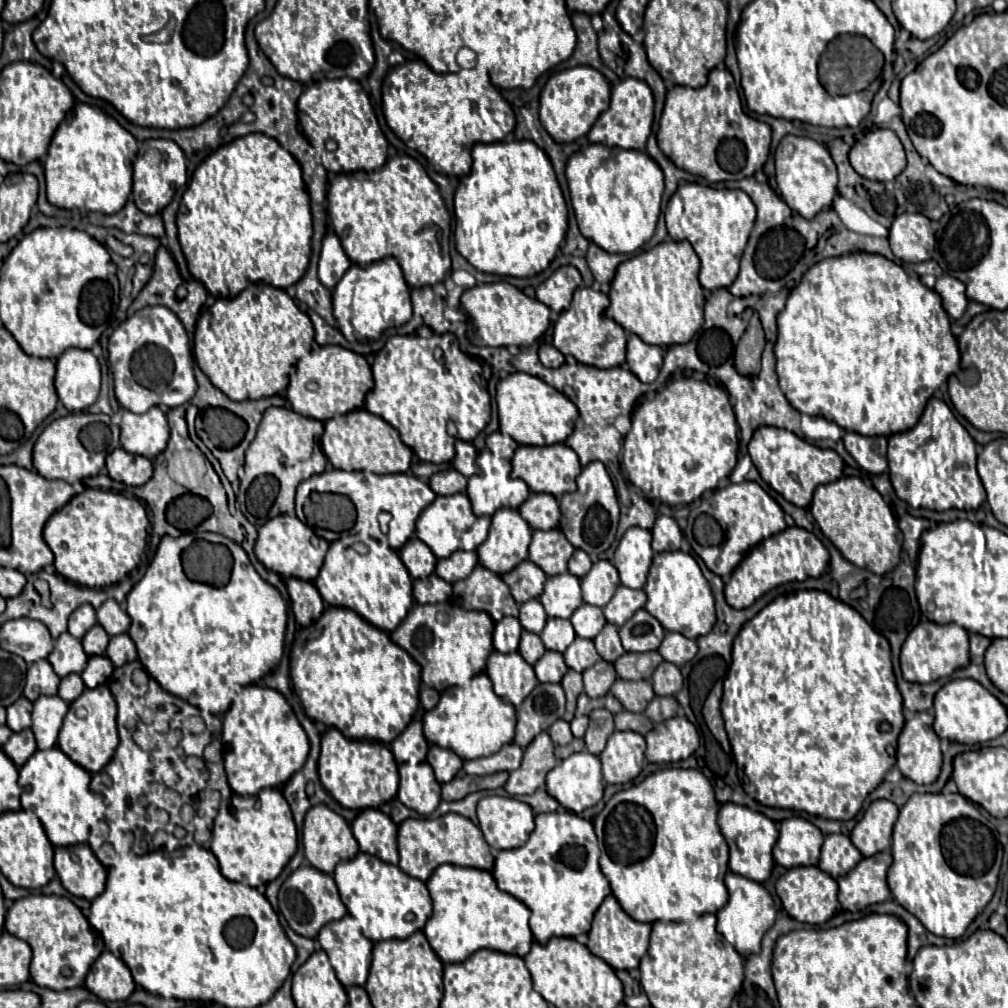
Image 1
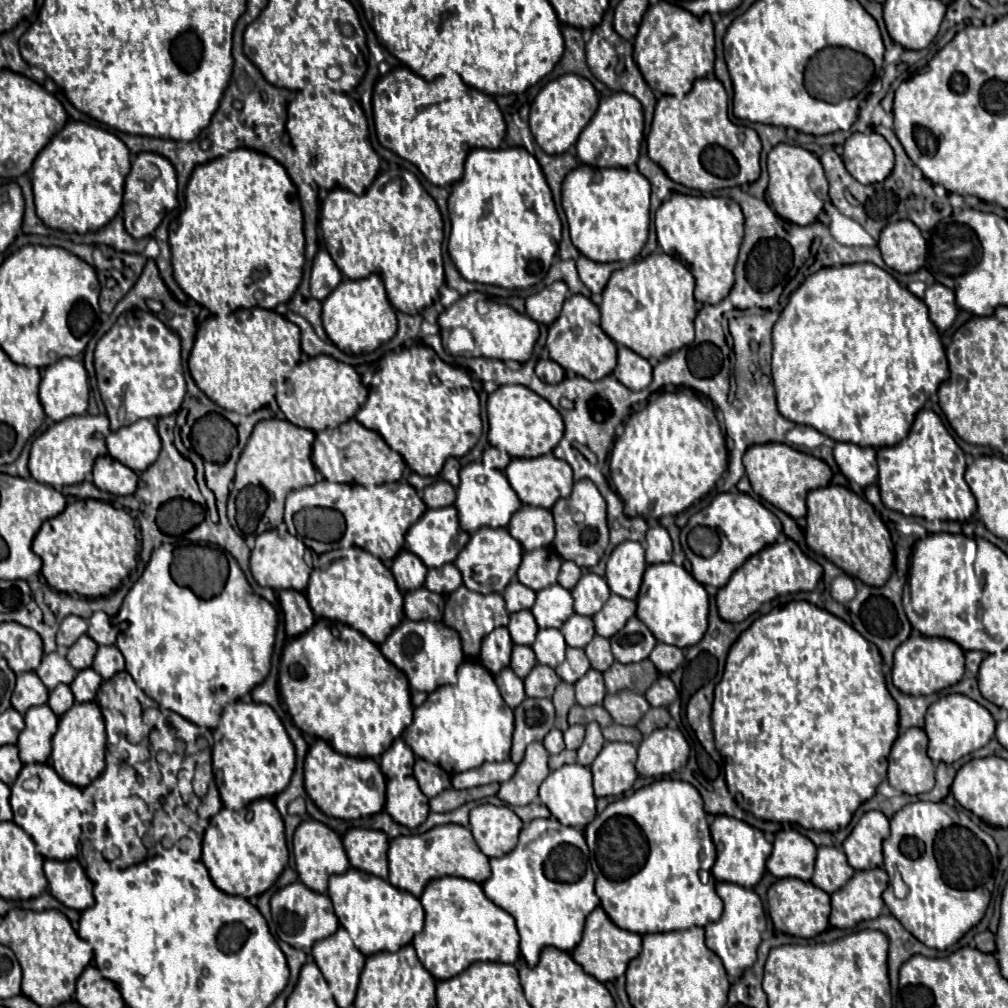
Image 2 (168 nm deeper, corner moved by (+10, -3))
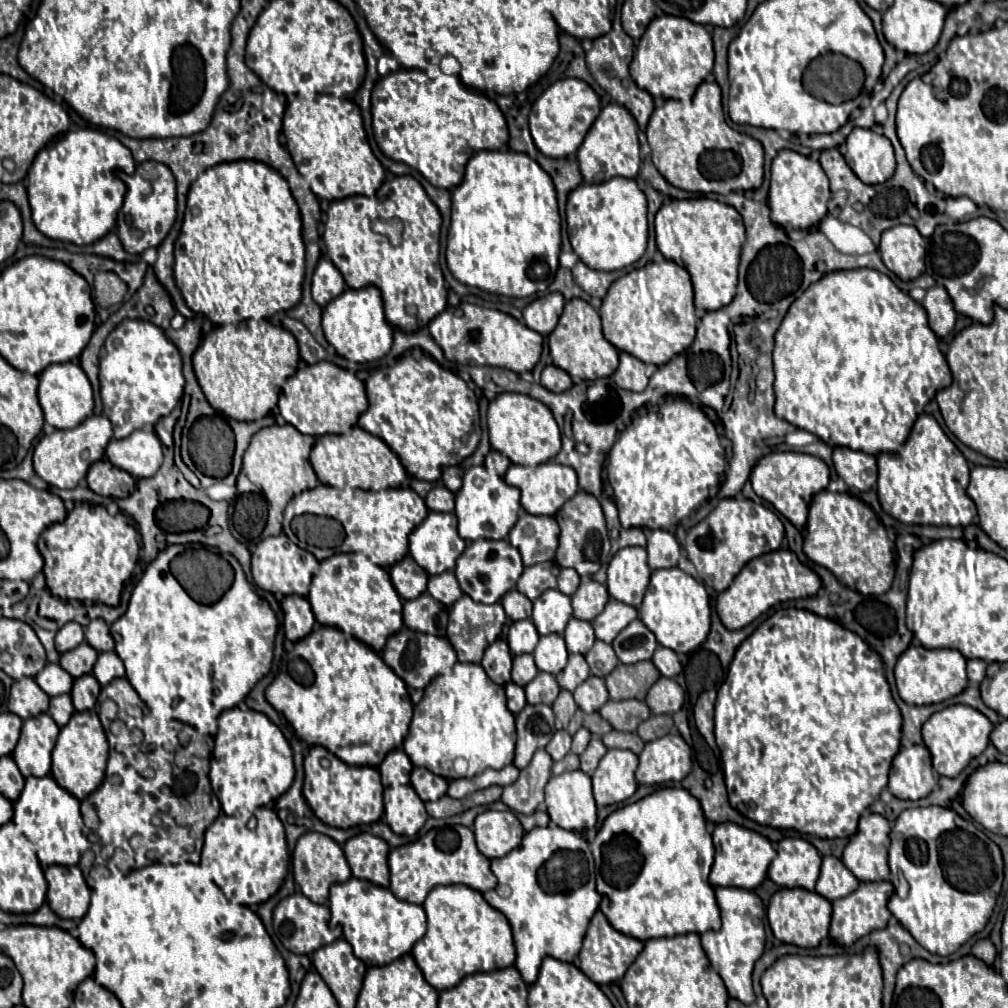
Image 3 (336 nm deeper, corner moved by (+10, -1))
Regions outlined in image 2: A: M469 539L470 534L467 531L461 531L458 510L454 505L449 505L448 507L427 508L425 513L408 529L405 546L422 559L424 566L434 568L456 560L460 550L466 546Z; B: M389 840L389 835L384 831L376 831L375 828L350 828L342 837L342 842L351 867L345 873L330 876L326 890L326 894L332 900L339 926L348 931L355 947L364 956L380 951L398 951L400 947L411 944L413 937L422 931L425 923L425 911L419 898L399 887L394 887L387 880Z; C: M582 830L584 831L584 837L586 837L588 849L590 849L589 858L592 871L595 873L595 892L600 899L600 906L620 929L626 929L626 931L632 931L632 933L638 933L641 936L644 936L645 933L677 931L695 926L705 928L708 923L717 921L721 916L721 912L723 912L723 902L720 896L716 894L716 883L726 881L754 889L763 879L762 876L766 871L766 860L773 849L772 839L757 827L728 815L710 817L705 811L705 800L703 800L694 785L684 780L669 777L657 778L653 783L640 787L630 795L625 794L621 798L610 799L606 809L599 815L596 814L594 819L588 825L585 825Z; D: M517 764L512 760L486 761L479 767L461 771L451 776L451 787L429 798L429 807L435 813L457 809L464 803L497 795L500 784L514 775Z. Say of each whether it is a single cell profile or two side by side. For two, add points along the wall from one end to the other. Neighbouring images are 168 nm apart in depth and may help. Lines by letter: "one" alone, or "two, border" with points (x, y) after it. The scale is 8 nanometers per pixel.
A: one
B: two, border (351, 866), (369, 872), (386, 879)
C: two, border (711, 817), (708, 828), (716, 855), (710, 872), (717, 881)
D: two, border (499, 784), (494, 781), (467, 788), (451, 787)

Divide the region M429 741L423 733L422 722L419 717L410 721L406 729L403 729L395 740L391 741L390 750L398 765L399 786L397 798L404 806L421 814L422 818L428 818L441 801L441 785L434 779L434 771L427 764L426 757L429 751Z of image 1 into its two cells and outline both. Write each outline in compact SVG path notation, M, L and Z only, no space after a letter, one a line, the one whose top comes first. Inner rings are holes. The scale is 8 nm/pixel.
M419 717L410 721L406 729L403 729L395 740L391 741L390 750L394 759L399 764L418 764L426 761L429 751L429 741L423 733L422 722Z
M405 763L398 765L399 786L397 798L404 806L428 818L441 801L441 785L434 779L430 764Z

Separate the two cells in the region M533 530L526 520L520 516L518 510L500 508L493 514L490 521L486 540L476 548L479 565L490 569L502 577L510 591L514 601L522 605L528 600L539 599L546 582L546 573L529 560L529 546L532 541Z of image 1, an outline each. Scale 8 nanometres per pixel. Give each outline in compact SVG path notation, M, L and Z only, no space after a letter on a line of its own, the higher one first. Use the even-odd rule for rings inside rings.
M500 508L493 514L486 540L476 548L479 565L504 576L529 559L533 530L518 510Z
M529 559L523 560L512 572L501 577L519 605L528 600L539 599L547 579L546 573Z

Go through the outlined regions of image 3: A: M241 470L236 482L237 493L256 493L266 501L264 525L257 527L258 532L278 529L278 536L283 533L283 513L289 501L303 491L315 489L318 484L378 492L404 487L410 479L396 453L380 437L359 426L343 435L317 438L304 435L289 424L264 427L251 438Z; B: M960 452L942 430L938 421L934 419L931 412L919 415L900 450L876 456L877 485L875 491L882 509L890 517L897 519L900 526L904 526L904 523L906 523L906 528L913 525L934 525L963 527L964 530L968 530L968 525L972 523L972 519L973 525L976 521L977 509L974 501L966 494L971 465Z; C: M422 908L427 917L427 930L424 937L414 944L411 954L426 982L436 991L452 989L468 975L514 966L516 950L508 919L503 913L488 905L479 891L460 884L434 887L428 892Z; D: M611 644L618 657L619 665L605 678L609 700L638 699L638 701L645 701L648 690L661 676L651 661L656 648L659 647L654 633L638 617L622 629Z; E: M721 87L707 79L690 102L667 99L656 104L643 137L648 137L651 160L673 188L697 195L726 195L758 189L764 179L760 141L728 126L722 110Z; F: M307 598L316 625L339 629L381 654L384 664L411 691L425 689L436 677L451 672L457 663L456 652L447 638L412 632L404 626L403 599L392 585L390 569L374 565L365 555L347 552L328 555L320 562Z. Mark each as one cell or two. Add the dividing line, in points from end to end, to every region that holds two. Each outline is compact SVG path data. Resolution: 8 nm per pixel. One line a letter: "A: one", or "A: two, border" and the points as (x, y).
A: two, border (315, 438), (308, 455), (308, 460), (319, 483)
B: one
C: one
D: two, border (650, 660), (646, 659), (632, 663), (619, 662)
E: one
F: two, border (404, 626), (387, 639), (380, 651), (381, 653)

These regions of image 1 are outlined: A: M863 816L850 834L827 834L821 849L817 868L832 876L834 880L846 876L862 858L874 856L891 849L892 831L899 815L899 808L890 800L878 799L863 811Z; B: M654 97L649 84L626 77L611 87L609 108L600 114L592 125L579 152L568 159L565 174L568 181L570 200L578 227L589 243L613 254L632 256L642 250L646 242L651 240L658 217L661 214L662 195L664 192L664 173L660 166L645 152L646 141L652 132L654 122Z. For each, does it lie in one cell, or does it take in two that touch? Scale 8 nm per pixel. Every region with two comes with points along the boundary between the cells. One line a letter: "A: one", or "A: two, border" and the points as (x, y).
A: two, border (848, 834), (851, 843), (863, 857)
B: two, border (586, 143), (602, 143), (608, 146), (644, 151)

